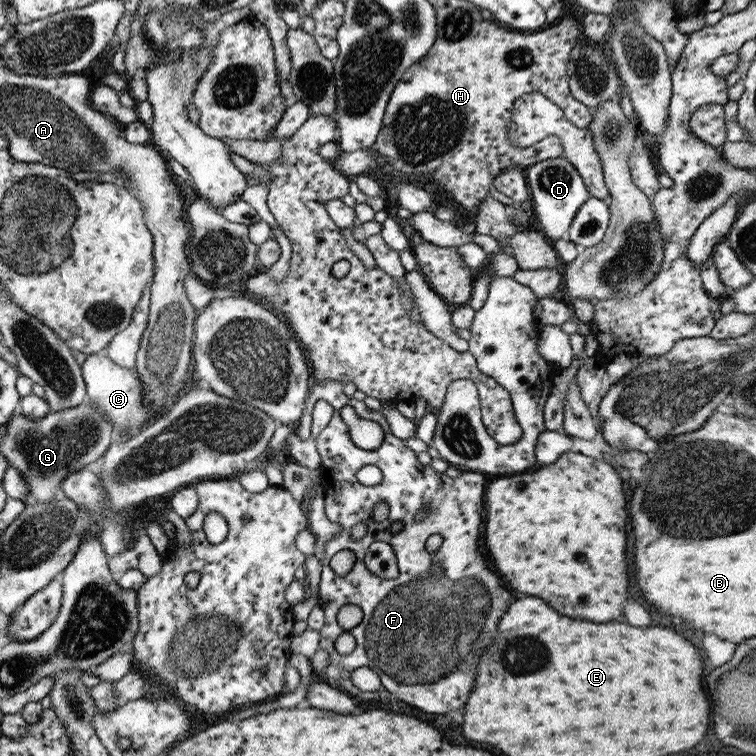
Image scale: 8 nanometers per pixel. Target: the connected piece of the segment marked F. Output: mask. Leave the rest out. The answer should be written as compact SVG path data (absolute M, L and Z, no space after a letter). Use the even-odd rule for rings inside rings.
M317 381L311 383L308 387L308 393L304 402L304 407L297 421L293 433L301 439L309 438L309 427L311 422L311 410L313 404L317 400L325 400L332 408L332 415L327 425L317 434L315 438L315 447L320 458L319 464L319 485L323 487L324 494L324 513L329 522L335 522L341 527L341 530L331 540L327 540L323 544L323 559L320 561L320 579L317 588L317 603L323 611L323 626L319 629L319 646L321 650L328 652L329 664L316 675L323 683L329 684L331 688L343 691L357 700L357 696L361 694L363 700L373 700L375 692L367 693L353 686L350 681L350 673L360 667L369 668L377 674L383 690L387 690L387 694L395 694L395 702L407 702L407 706L411 706L411 710L421 710L427 714L441 714L445 710L455 710L461 708L463 702L467 700L467 694L471 690L471 680L475 674L475 664L477 658L481 656L479 652L483 652L483 648L487 648L491 644L493 638L493 630L495 630L495 622L499 620L499 614L503 614L503 610L507 608L509 592L501 586L501 580L487 568L477 542L482 542L481 538L481 520L483 520L485 492L485 474L476 471L463 471L456 478L451 478L442 473L435 472L430 465L423 465L416 459L416 452L403 445L403 440L393 436L389 430L387 420L383 418L383 414L373 409L368 409L363 405L363 401L353 399L346 396L342 391L342 384L339 381ZM343 406L351 406L357 417L361 419L372 420L379 423L383 428L383 440L379 447L375 450L361 450L357 446L353 446L351 438L349 438L349 428L347 424L343 424L339 409ZM365 465L373 465L379 468L382 479L373 486L365 486L357 482L355 473L359 468ZM377 502L387 504L387 517L383 521L375 521L371 517L373 506ZM419 510L425 511L423 519L415 519L415 514ZM399 521L402 530L398 534L391 535L388 527L391 523ZM357 522L365 523L367 531L359 541L349 541L348 537L351 528ZM438 534L443 542L439 549L428 554L425 551L424 543L427 537ZM373 542L385 542L389 544L393 555L396 559L398 576L395 579L381 579L371 575L364 566L363 556L365 549ZM341 549L351 550L355 554L355 563L353 569L347 572L345 576L336 576L329 570L329 558L339 552ZM347 604L355 604L361 608L362 619L357 626L348 630L348 633L355 640L355 647L349 654L341 655L335 651L333 641L341 632L335 615L341 606Z

